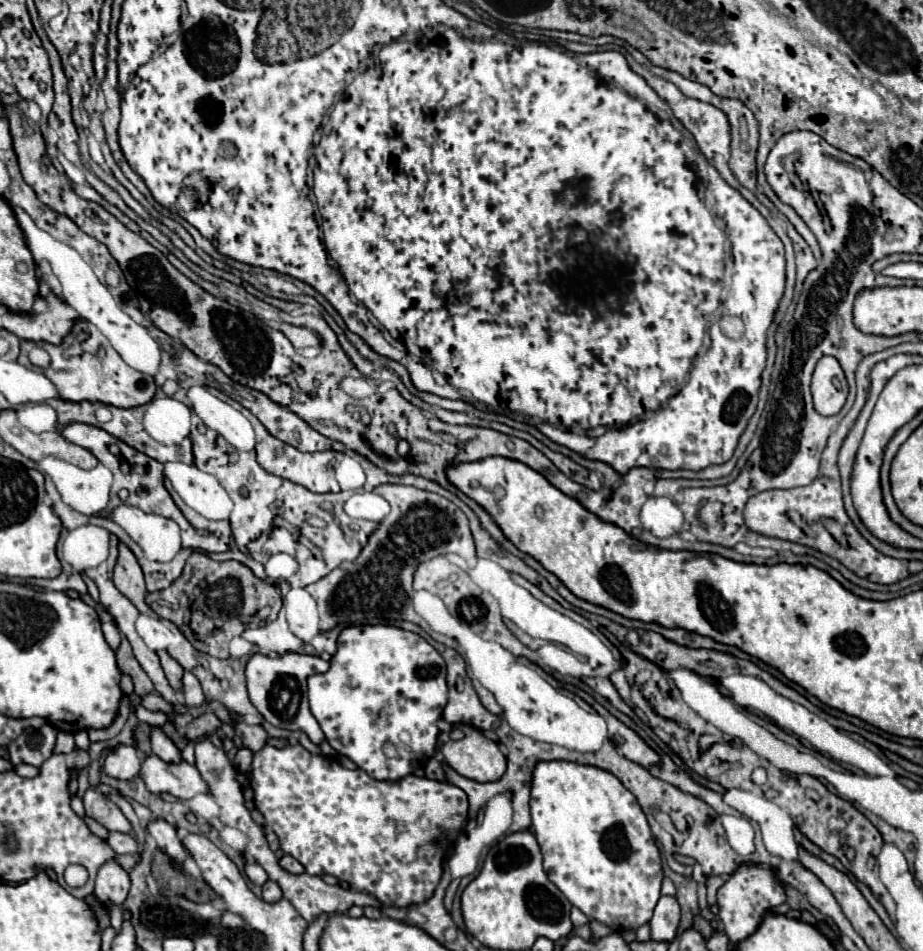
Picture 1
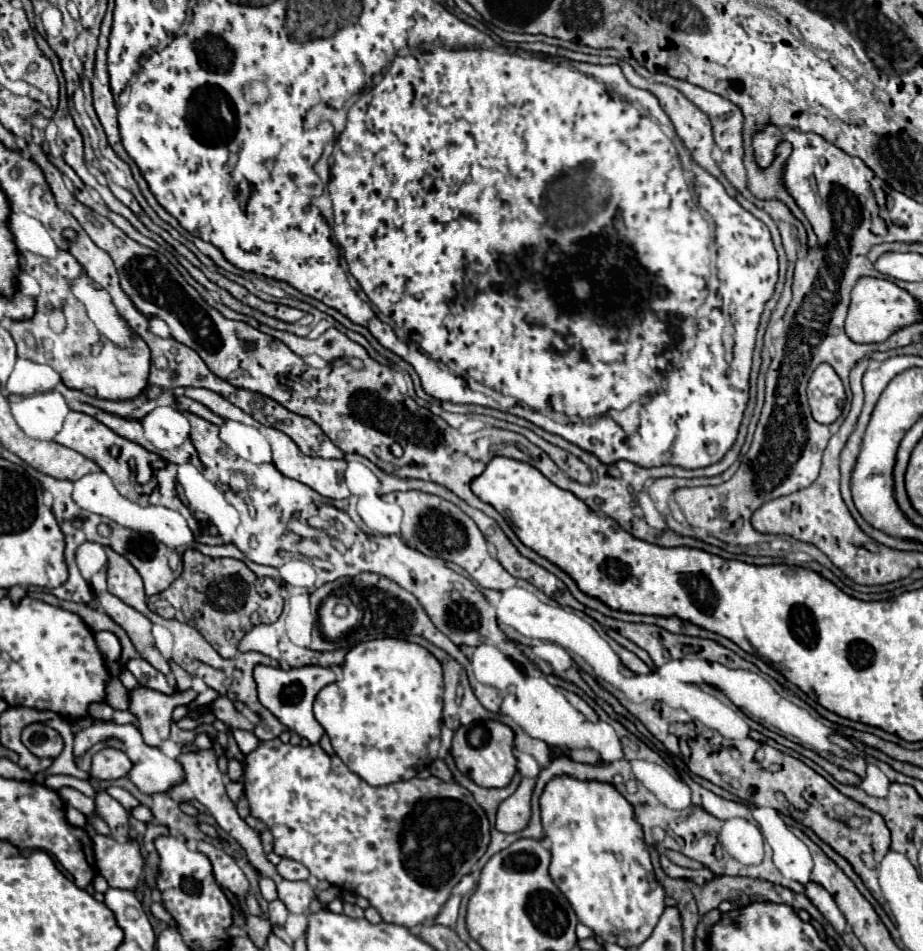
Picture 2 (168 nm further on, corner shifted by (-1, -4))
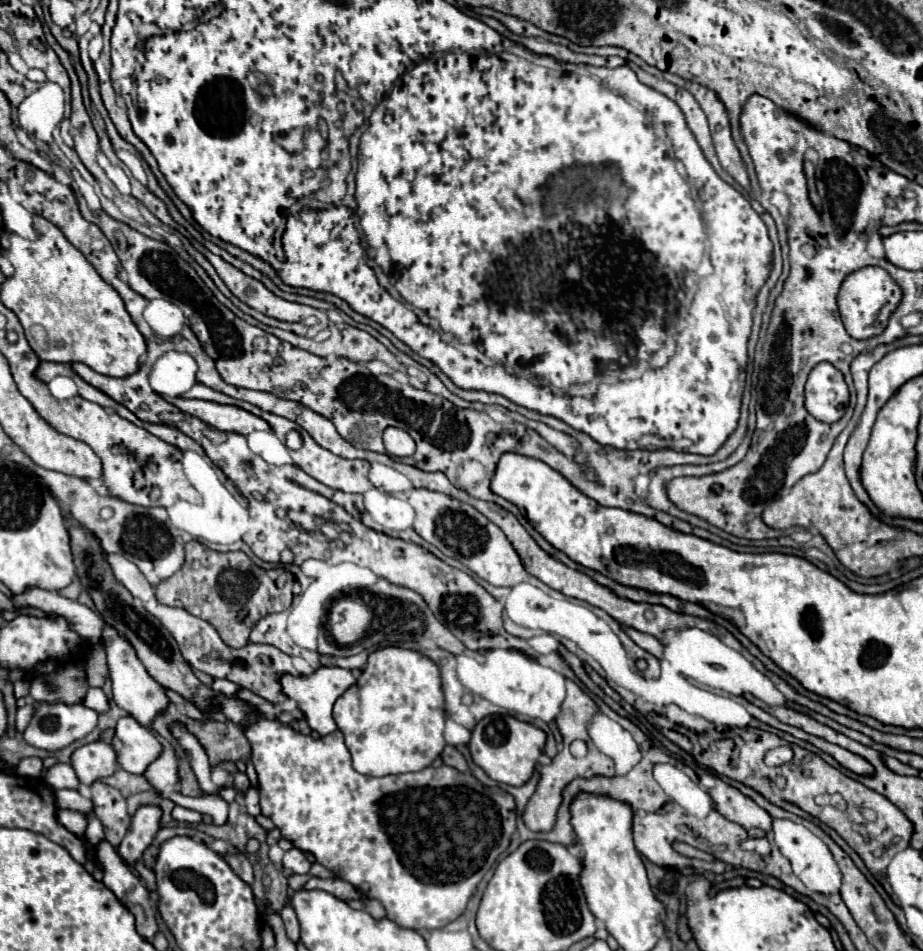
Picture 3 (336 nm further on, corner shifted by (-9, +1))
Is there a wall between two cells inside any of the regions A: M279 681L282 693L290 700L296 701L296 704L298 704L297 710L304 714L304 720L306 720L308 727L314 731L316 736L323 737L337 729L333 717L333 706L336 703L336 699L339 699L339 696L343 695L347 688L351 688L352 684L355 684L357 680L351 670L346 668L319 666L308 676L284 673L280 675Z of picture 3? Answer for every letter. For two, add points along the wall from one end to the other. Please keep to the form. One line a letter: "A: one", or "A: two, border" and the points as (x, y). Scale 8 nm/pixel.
A: one

